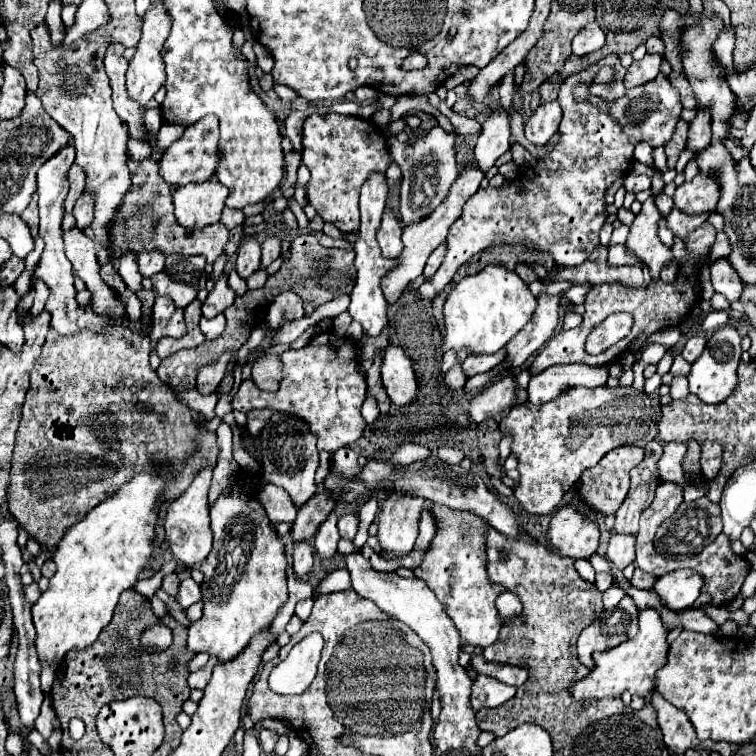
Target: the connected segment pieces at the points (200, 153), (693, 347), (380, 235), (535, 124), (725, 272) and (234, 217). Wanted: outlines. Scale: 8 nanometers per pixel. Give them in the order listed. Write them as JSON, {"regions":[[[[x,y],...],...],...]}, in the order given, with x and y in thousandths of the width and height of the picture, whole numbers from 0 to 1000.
{"regions":[[[[272,152],[259,165],[246,168],[243,179],[230,187],[214,205],[212,210],[212,229],[220,239],[228,245],[249,245],[249,242],[267,242],[278,237],[288,221],[291,205],[288,205],[288,184],[291,184],[291,171],[288,171],[288,155]]],[[[929,443],[913,446],[913,448],[907,451],[905,462],[902,462],[902,472],[905,472],[910,480],[918,480],[918,478],[929,470],[929,464],[931,464],[931,454],[934,454],[934,448],[931,448]]],[[[511,276],[505,295],[503,295],[503,303],[497,308],[497,319],[500,319],[500,327],[505,332],[505,340],[519,340],[519,343],[526,340],[526,335],[532,332],[529,313],[532,313],[532,295],[516,276]]],[[[738,134],[714,136],[712,144],[706,144],[693,163],[696,184],[701,184],[712,194],[720,194],[730,184],[730,179],[738,173],[741,157],[743,157],[743,144]]],[[[952,343],[942,348],[939,358],[942,358],[942,377],[947,388],[955,388],[963,398],[976,398],[981,390],[984,374],[976,366],[976,361],[968,356],[968,351],[960,343]]],[[[296,274],[291,295],[299,298],[299,303],[310,303],[310,300],[315,300],[315,298],[323,298],[323,292],[325,292],[325,284],[323,284],[320,279],[315,279],[315,276],[304,276],[304,274]]]]}

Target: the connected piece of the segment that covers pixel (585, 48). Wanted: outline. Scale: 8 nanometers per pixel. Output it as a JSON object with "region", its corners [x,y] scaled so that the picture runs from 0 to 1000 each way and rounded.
{"region":[[[780,30],[775,33],[757,54],[757,67],[759,73],[778,73],[783,67],[791,67],[802,54],[799,41],[791,36],[791,30]]]}

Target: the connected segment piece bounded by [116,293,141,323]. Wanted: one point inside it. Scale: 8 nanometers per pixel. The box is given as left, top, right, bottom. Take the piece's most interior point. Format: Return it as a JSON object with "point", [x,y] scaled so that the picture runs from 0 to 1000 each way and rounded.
{"point":[175,402]}

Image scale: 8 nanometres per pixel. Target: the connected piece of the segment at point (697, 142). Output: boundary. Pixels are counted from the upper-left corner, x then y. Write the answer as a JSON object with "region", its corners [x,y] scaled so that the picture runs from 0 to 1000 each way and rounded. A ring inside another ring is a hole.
{"region":[[[931,142],[931,147],[923,147],[918,160],[913,163],[910,176],[910,197],[931,197],[942,187],[942,171],[939,171],[939,147]]]}

